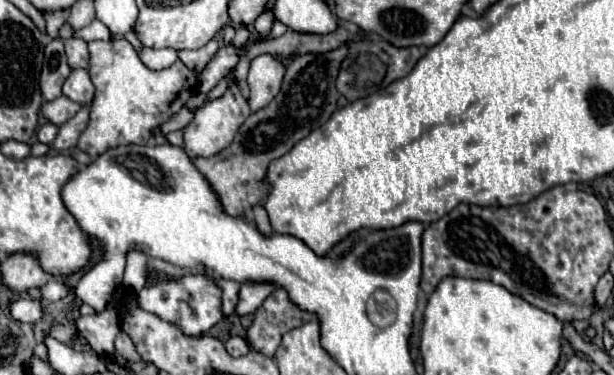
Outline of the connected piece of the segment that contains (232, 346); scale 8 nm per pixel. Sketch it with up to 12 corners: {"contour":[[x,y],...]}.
{"contour":[[231,336],[225,348],[231,356],[245,356],[249,342],[241,336]]}

